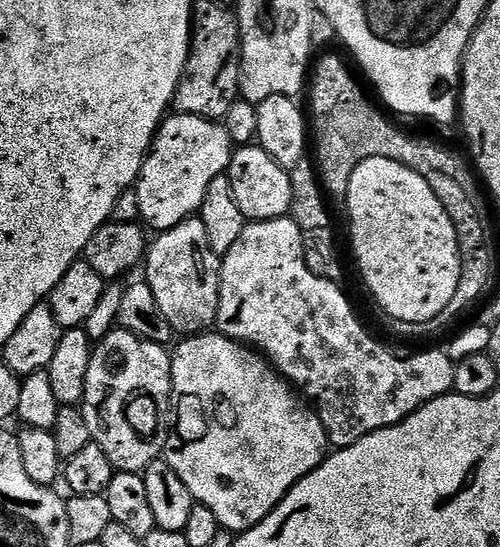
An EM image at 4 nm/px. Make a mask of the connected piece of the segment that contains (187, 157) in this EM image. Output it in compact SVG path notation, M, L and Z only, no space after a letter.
M180 113L166 117L145 155L135 184L144 226L154 227L154 232L160 233L196 216L211 181L228 172L234 150L235 144L229 140L220 122Z

